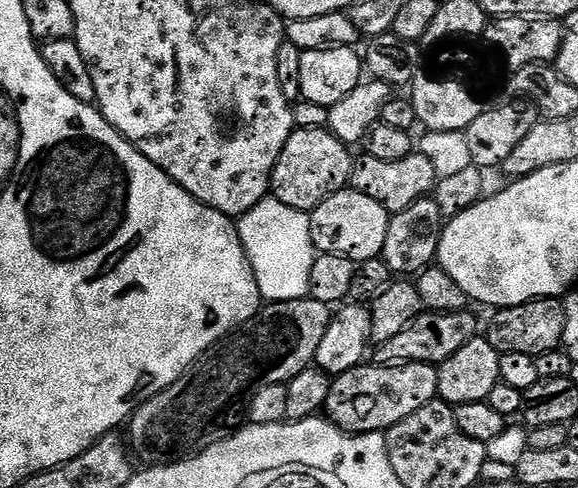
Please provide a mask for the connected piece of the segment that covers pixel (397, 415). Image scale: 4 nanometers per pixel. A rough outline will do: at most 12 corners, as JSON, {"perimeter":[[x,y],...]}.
{"perimeter":[[431,363],[362,365],[323,408],[351,435],[386,432],[438,398]]}

